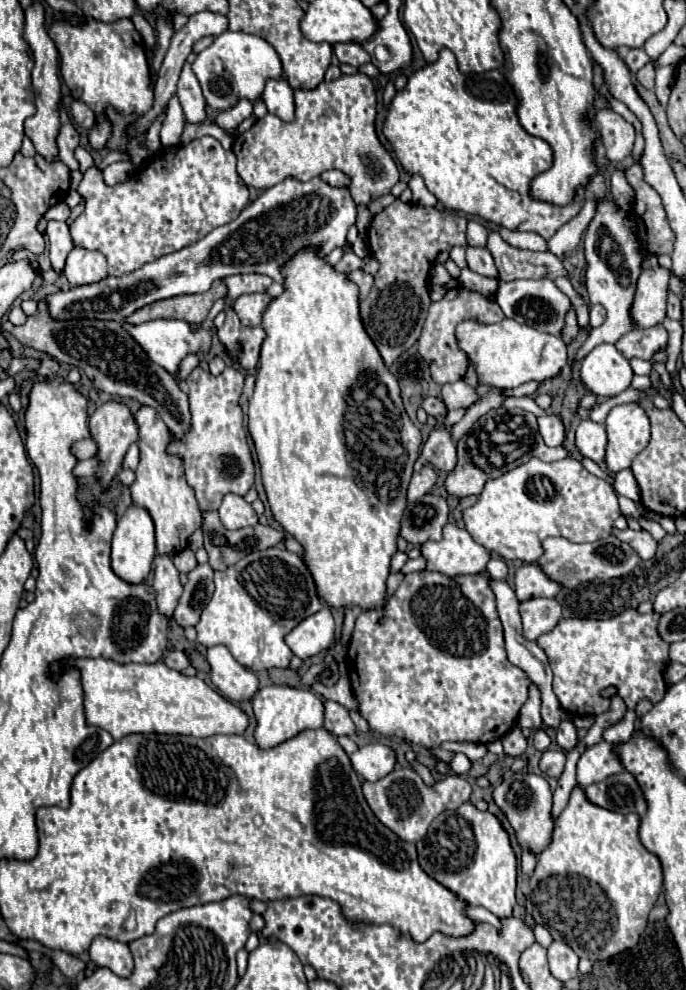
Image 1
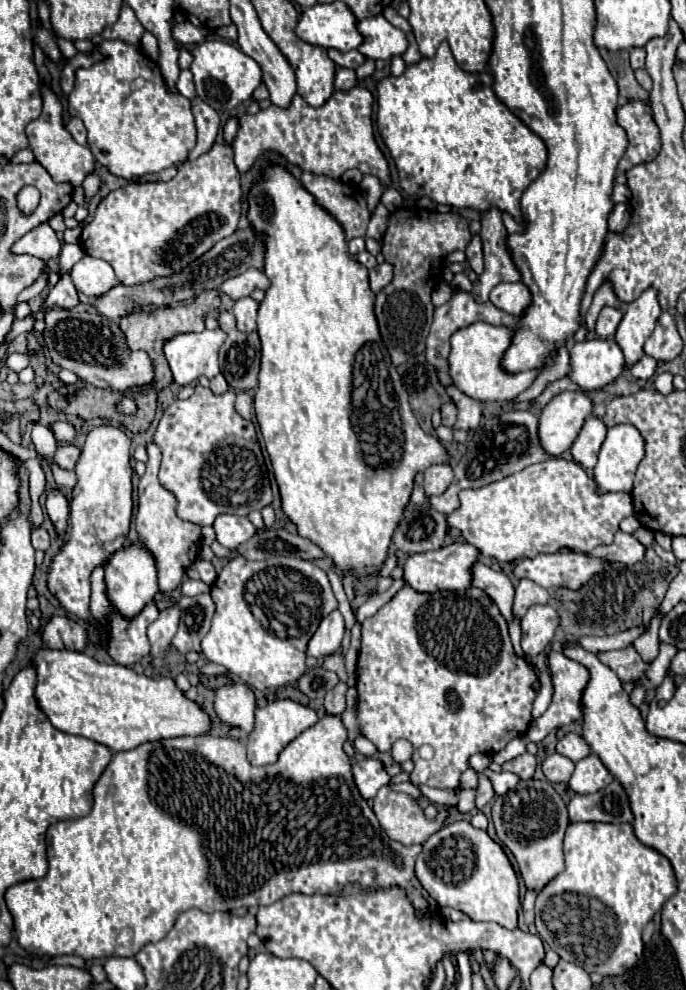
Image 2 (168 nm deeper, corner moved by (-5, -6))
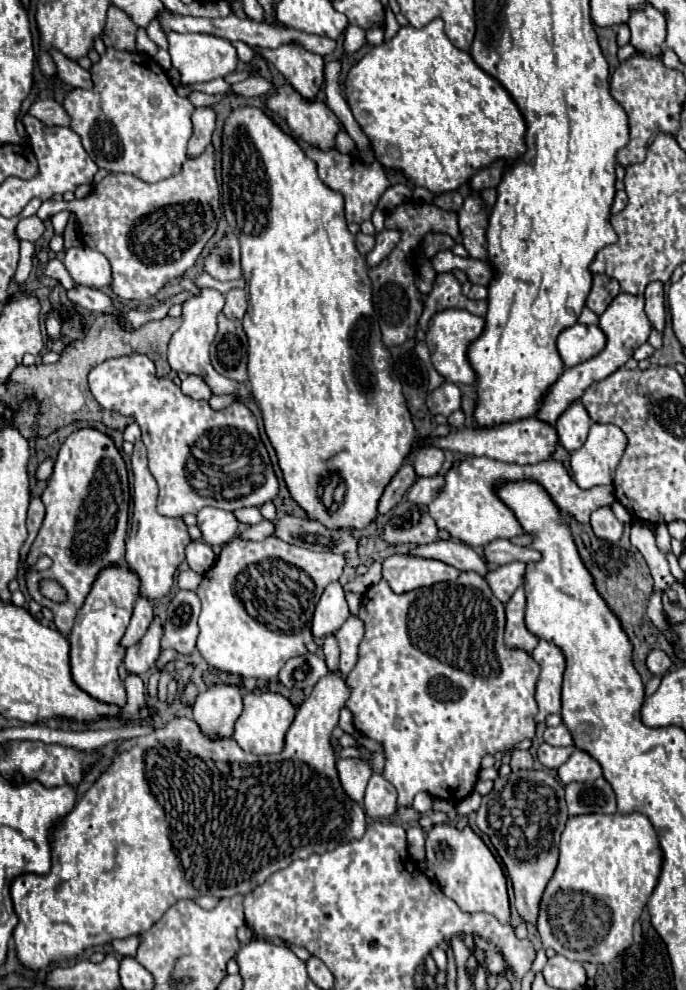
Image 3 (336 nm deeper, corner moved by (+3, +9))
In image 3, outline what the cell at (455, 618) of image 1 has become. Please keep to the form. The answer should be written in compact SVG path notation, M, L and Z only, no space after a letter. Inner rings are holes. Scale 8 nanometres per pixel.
M464 571L460 573L458 581L452 583L452 587L444 587L444 585L436 585L436 587L426 587L426 589L418 589L418 591L410 591L404 595L396 595L392 593L390 585L382 579L380 583L372 585L364 595L362 595L362 605L360 605L360 619L366 623L366 633L364 639L360 643L360 651L358 651L358 663L356 667L350 671L348 675L348 685L352 689L350 699L346 701L346 709L352 713L354 717L354 727L360 735L374 739L376 743L382 745L382 753L386 757L386 765L384 765L384 779L390 781L396 791L398 791L398 807L410 807L416 793L424 791L436 799L446 799L452 803L462 801L464 797L468 797L474 791L474 785L478 781L478 771L480 771L480 761L484 755L494 755L496 751L504 753L506 749L514 747L518 741L522 739L532 739L534 731L536 731L536 699L534 699L534 689L536 689L536 681L540 675L540 665L536 665L536 661L518 649L508 649L504 645L504 605L492 595L488 583L484 577L480 577L478 573L470 575Z

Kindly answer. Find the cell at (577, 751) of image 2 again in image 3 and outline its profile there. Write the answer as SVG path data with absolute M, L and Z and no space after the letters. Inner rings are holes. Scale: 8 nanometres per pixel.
M560 723L558 727L548 727L544 731L544 741L550 743L550 745L558 745L558 747L566 747L566 745L572 745L572 737L570 737L570 731L566 729L564 723Z

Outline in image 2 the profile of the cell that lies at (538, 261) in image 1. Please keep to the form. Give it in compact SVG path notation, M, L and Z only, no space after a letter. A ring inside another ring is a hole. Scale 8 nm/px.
M496 208L482 214L480 238L484 244L486 270L482 276L478 276L472 294L478 302L486 302L496 284L520 282L520 272L518 272L518 268L512 260L512 254L508 250L508 244L506 244L508 232L502 224L502 214Z

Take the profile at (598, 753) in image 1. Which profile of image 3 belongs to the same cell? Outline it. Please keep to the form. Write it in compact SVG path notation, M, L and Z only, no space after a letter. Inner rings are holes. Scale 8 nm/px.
M574 749L570 759L558 769L558 777L564 785L594 781L594 779L602 777L602 767L588 753Z

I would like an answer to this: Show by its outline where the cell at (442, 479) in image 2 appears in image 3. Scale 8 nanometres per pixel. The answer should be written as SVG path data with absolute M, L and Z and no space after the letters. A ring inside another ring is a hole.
M424 447L414 459L414 471L420 477L434 477L442 469L444 451L440 447Z

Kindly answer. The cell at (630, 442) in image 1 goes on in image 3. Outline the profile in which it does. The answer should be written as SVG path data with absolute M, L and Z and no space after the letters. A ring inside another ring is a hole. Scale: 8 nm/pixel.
M616 425L590 427L586 443L572 453L570 471L580 489L610 485L626 449L626 435Z

